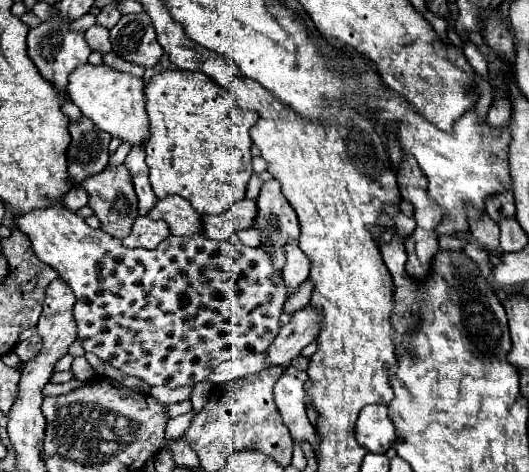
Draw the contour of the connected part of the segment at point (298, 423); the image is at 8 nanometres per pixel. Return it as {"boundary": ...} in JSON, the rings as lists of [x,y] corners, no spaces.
{"boundary":[[[286,367],[278,383],[274,385],[274,401],[288,427],[292,439],[300,443],[310,443],[318,451],[318,431],[306,417],[306,371],[296,367]]]}

